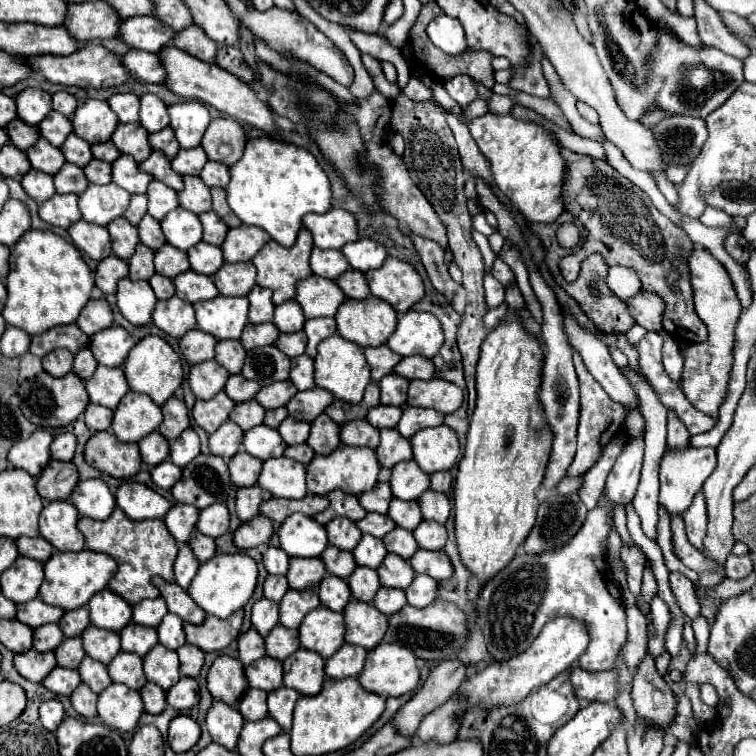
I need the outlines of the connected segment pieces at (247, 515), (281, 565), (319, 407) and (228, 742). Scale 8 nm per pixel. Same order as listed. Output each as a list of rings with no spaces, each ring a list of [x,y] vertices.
[[[252,485],[252,487],[242,487],[236,495],[236,513],[242,521],[250,521],[252,517],[256,517],[260,511],[260,503],[270,499],[272,495],[266,493],[264,489],[260,489],[258,485]]]
[[[270,545],[262,557],[264,557],[264,567],[270,575],[286,575],[288,573],[290,557],[280,547]]]
[[[314,387],[314,389],[308,389],[308,391],[300,391],[296,393],[290,403],[286,405],[286,409],[290,411],[290,415],[294,419],[300,419],[300,421],[308,421],[312,423],[320,413],[326,411],[326,407],[334,401],[332,393],[326,391],[326,389],[320,389],[320,387]]]
[[[218,701],[212,703],[206,715],[206,727],[212,735],[212,741],[224,745],[226,749],[236,747],[242,725],[244,725],[244,717],[238,713],[236,707],[230,707],[226,703],[218,703]]]

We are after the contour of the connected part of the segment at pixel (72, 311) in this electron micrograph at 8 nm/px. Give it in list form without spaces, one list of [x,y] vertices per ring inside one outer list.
[[[30,229],[22,235],[20,243],[12,247],[12,267],[6,277],[8,301],[4,307],[4,319],[8,325],[20,329],[48,331],[56,325],[76,323],[80,311],[90,301],[94,287],[90,267],[82,259],[80,251],[52,231]]]

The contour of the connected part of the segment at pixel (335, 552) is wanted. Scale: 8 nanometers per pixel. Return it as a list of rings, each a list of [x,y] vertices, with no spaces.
[[[328,545],[326,551],[324,551],[320,557],[324,559],[328,573],[340,575],[342,579],[348,579],[348,577],[352,575],[352,571],[356,569],[354,555],[352,555],[350,551],[342,551],[342,549],[332,547],[332,545]]]

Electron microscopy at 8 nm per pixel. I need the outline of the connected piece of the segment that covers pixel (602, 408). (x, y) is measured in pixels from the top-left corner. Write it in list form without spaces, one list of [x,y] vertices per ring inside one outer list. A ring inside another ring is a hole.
[[[574,355],[574,367],[580,379],[580,423],[578,423],[578,451],[574,463],[568,469],[568,475],[584,475],[600,459],[602,449],[612,441],[612,437],[622,431],[626,409],[620,403],[614,403],[608,395],[604,395],[604,389],[592,375],[588,375],[578,355]]]

